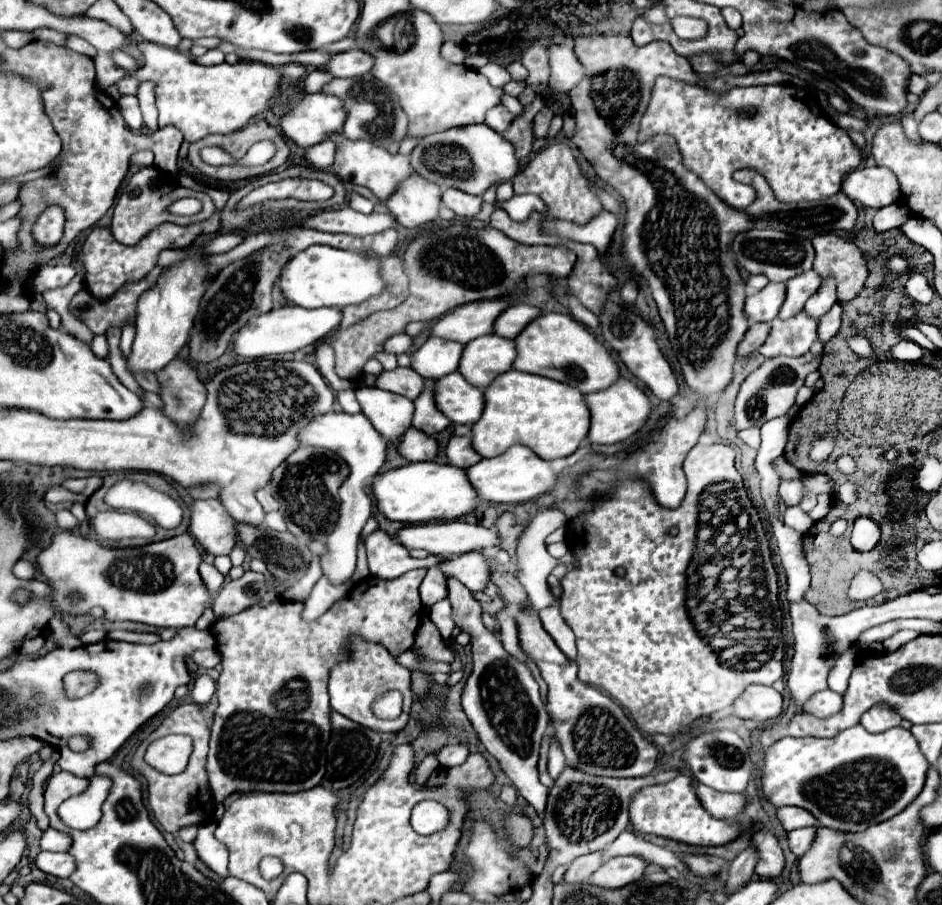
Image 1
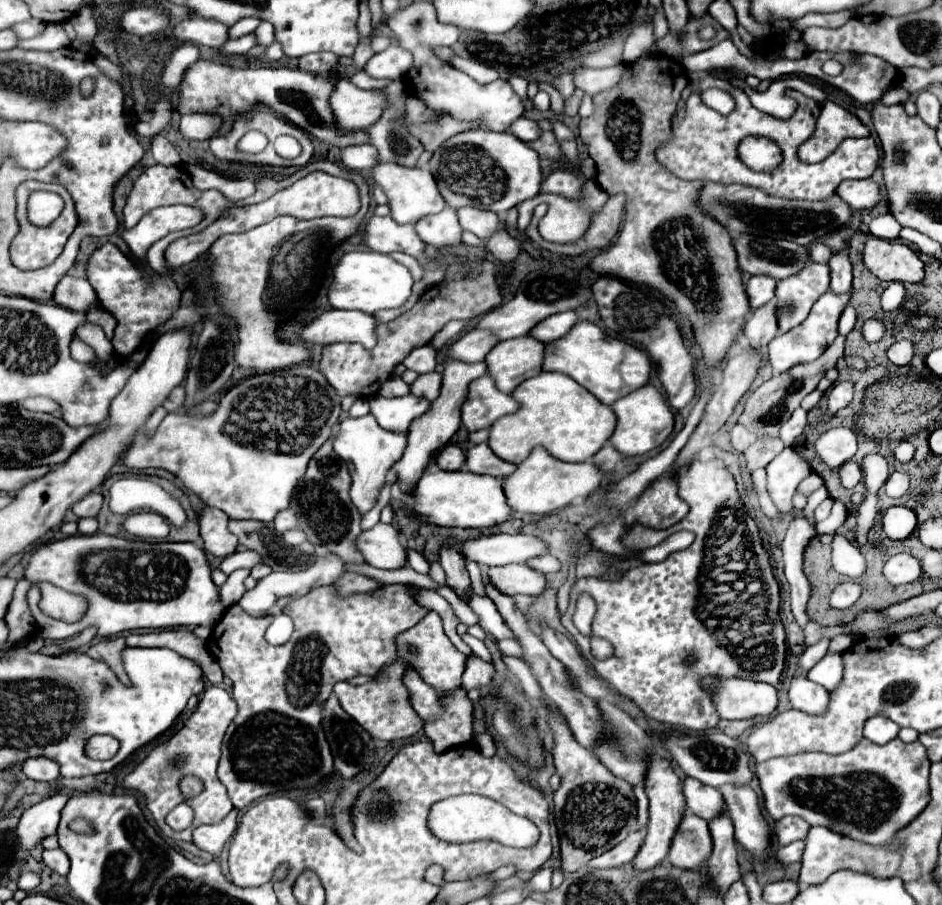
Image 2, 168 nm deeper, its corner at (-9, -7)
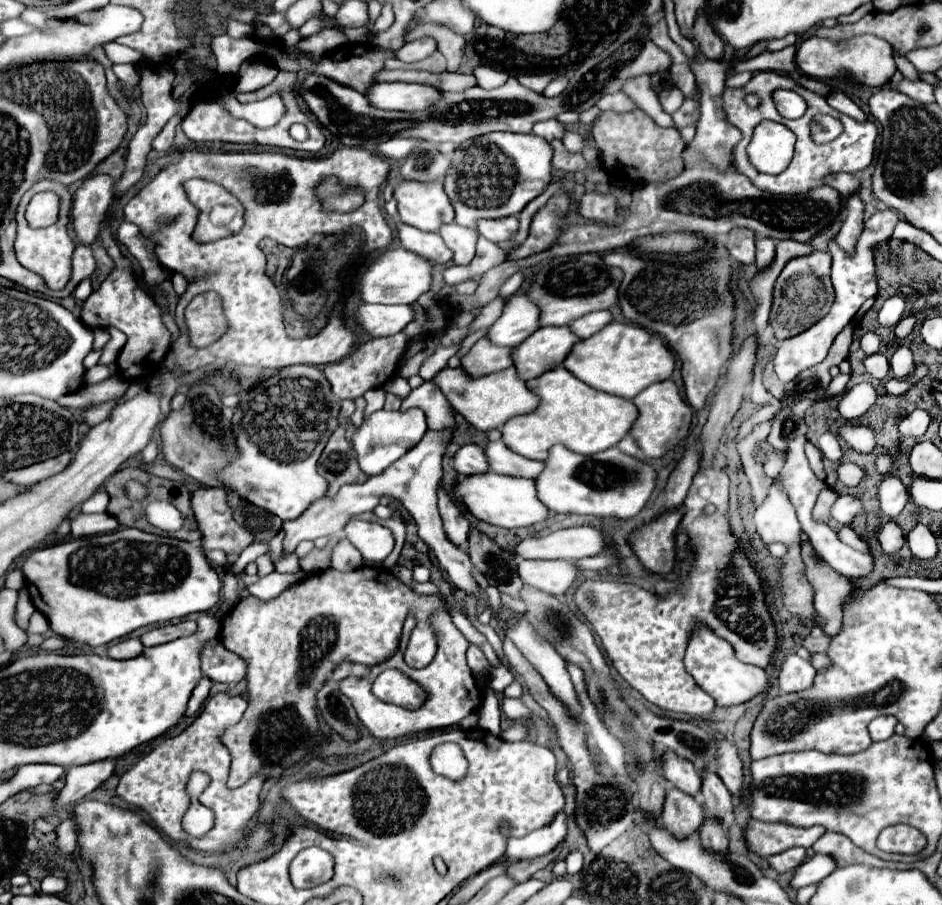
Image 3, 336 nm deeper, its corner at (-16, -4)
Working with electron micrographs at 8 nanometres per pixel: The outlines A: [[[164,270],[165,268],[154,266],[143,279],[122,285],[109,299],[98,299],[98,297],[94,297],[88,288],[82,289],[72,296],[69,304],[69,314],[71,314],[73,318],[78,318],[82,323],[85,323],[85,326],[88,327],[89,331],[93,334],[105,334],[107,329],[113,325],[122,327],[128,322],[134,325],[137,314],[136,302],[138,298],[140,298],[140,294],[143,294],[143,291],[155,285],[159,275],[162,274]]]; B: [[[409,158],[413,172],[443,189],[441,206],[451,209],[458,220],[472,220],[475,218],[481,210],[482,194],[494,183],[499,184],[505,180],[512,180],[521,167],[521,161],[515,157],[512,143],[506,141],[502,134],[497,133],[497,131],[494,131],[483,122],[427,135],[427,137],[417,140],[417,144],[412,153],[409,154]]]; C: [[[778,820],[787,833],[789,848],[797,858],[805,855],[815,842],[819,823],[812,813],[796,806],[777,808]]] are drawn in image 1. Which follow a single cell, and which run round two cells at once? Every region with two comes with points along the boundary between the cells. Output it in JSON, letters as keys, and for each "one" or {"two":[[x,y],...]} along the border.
{"A":"one","B":{"two":[[443,190],[448,187],[454,187],[480,196]]},"C":{"two":[[818,826],[814,824],[788,831]]}}

